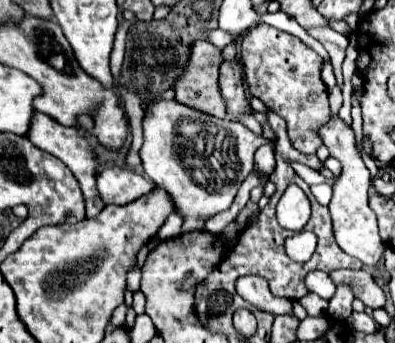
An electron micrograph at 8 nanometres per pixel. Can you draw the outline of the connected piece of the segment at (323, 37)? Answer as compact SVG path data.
M330 26L326 28L312 28L312 30L306 30L312 38L316 38L318 42L324 44L324 48L328 50L330 54L330 60L334 64L334 74L336 74L336 82L338 82L338 88L342 88L344 84L344 76L342 76L342 60L346 56L346 46L348 46L348 38L338 34L336 30L332 30Z

